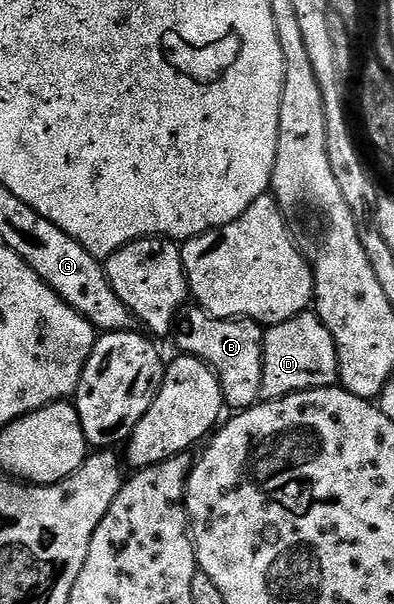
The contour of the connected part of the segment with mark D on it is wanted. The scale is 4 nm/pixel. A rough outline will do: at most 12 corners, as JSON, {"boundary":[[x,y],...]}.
{"boundary":[[316,313],[265,330],[262,399],[338,382]]}

